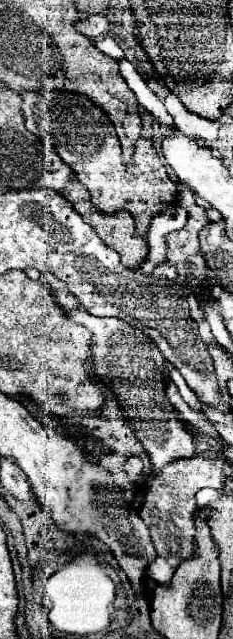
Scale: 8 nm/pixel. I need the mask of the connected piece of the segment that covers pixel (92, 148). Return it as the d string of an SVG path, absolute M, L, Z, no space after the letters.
M43 89L21 91L21 97L25 127L41 141L43 131L47 131L47 141L55 145L59 157L87 187L91 203L103 213L127 209L135 219L137 233L145 237L151 219L165 207L165 199L175 195L177 189L177 183L167 177L165 165L157 155L153 143L145 137L139 137L131 161L125 163L111 119L91 99L85 99L85 95L59 89Z

